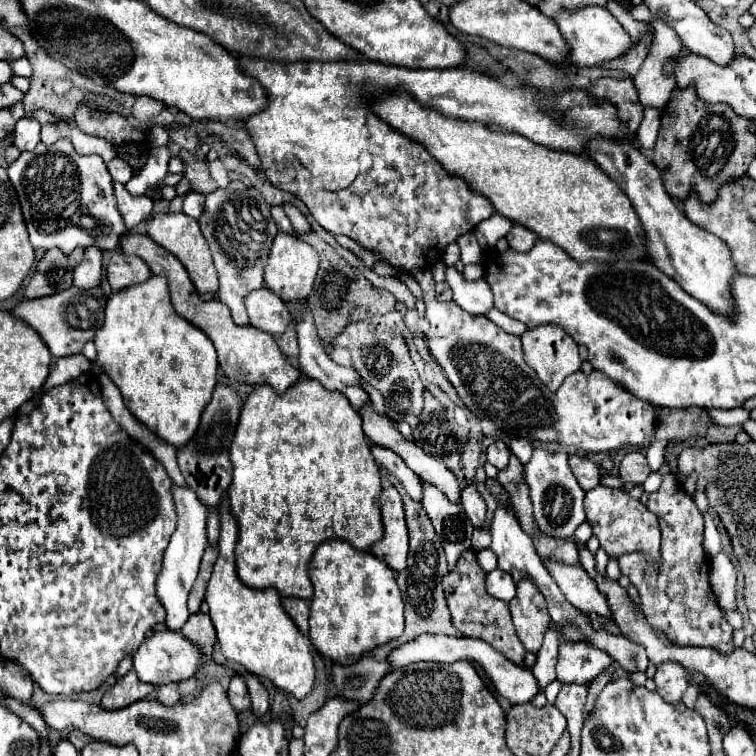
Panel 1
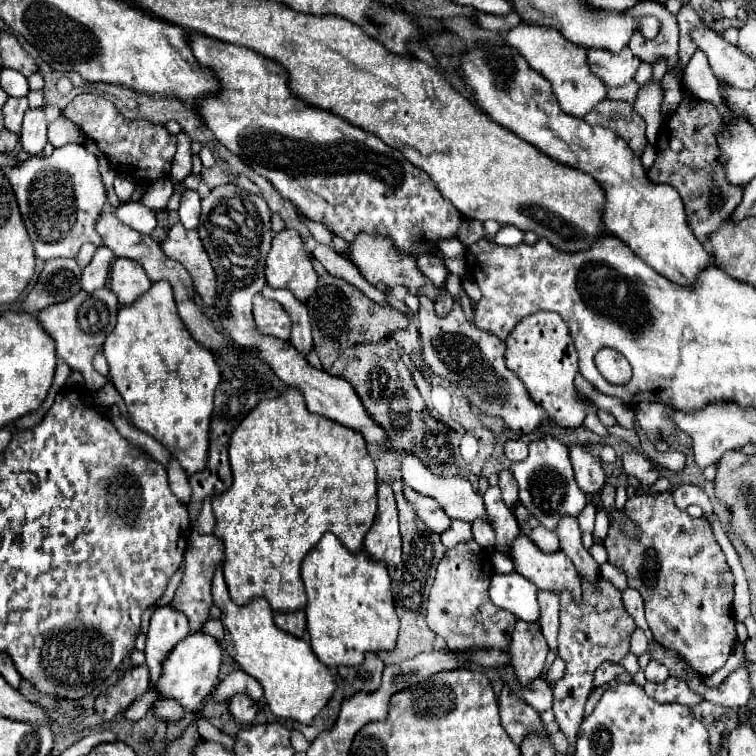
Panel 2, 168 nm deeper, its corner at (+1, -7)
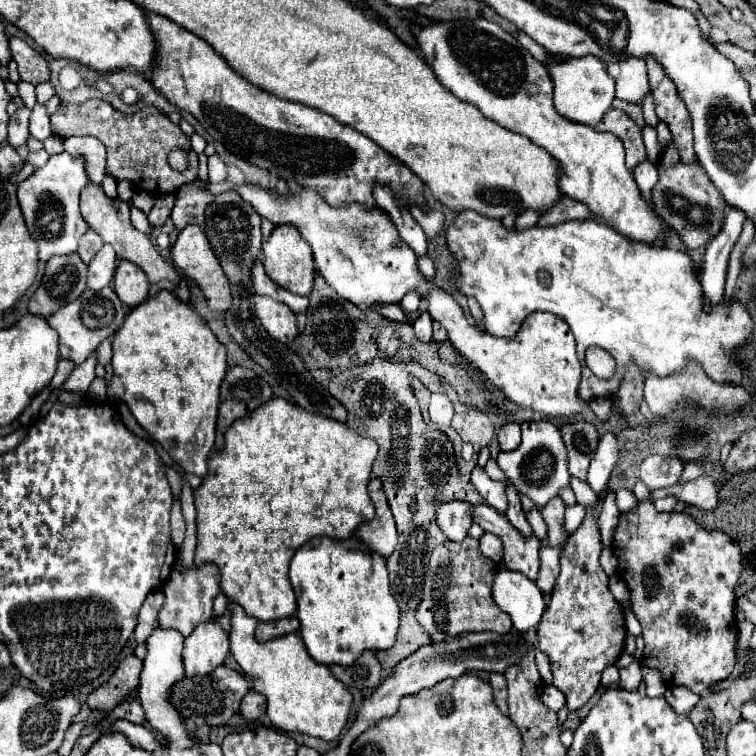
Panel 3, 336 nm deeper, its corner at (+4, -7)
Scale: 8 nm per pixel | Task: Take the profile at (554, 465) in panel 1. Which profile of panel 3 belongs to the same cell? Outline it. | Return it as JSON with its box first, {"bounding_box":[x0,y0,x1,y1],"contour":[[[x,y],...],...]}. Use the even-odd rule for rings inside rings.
{"bounding_box":[497,422,571,508],"contour":[[[531,422],[521,426],[521,446],[513,452],[499,452],[497,464],[505,476],[513,482],[519,494],[531,498],[537,508],[543,508],[549,500],[559,496],[559,492],[571,486],[571,474],[567,468],[567,448],[563,444],[561,432],[551,422]]]}

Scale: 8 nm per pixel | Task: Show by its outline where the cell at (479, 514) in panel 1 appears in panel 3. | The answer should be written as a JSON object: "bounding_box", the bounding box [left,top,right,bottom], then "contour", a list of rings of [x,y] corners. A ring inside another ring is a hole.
{"bounding_box":[479,532,501,564],"contour":[[[485,532],[485,536],[481,536],[479,542],[481,542],[481,552],[499,564],[501,562],[501,540],[497,540],[497,536]]]}

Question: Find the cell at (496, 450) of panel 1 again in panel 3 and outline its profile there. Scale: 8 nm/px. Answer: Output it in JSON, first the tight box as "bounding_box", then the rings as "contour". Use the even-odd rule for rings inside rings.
{"bounding_box":[505,482,531,536],"contour":[[[505,482],[505,492],[507,492],[507,498],[509,498],[509,508],[507,508],[507,518],[509,522],[523,534],[523,536],[531,536],[531,528],[525,520],[525,514],[521,510],[521,502],[519,502],[519,494],[517,490],[513,488],[511,482]]]}

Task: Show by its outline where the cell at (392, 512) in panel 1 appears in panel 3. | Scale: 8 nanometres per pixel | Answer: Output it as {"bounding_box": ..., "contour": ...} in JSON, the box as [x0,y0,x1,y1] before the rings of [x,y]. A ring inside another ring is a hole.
{"bounding_box":[355,478,397,558],"contour":[[[373,478],[369,482],[369,496],[375,504],[375,518],[369,524],[361,524],[355,534],[357,538],[361,538],[373,552],[381,554],[383,558],[389,556],[389,552],[395,550],[397,546],[397,530],[395,530],[395,520],[389,508],[389,502],[385,498],[381,480]]]}

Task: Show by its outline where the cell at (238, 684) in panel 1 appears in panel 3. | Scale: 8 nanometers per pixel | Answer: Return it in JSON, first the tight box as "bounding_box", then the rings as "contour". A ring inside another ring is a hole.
{"bounding_box":[239,690,265,720],"contour":[[[249,690],[243,700],[241,700],[241,706],[239,706],[239,714],[245,718],[245,720],[257,720],[265,714],[265,698],[255,692],[255,690]]]}

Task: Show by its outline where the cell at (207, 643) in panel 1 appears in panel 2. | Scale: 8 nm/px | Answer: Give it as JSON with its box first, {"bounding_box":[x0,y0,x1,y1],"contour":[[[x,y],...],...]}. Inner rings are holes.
{"bounding_box":[202,620,224,640],"contour":[[[208,620],[206,624],[204,624],[204,628],[202,628],[202,632],[208,632],[208,634],[212,634],[216,640],[224,640],[224,628],[222,628],[222,624],[220,624],[220,620]]]}

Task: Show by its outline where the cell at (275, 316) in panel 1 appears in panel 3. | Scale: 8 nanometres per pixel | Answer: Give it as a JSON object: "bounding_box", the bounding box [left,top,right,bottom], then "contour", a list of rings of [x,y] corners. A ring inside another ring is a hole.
{"bounding_box":[253,296,297,344],"contour":[[[253,296],[253,304],[257,318],[271,338],[283,344],[291,344],[297,338],[297,318],[289,310],[289,306],[265,296]]]}

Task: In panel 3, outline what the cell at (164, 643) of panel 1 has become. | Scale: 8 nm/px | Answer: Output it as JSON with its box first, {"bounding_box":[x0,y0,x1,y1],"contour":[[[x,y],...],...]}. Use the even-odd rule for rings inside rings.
{"bounding_box":[183,622,229,676],"contour":[[[215,622],[199,624],[191,636],[185,638],[183,666],[185,676],[207,676],[223,664],[229,652],[229,640]]]}

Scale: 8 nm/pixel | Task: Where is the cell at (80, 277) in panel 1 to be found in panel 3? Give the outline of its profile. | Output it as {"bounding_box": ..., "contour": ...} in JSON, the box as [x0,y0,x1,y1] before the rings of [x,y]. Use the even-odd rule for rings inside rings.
{"bounding_box":[87,244,117,290],"contour":[[[105,244],[97,256],[89,262],[89,272],[87,272],[87,288],[91,290],[101,290],[111,284],[111,278],[117,268],[117,256],[109,244]]]}

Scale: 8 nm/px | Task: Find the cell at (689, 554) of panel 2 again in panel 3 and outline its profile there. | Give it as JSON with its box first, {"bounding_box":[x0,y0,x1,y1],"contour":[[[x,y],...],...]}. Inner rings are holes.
{"bounding_box":[611,500,741,694],"contour":[[[651,500],[639,502],[633,510],[619,516],[619,526],[615,528],[613,544],[615,546],[611,546],[611,550],[619,558],[617,574],[625,580],[625,584],[631,590],[631,610],[635,612],[637,620],[641,622],[641,628],[643,628],[645,650],[643,650],[643,660],[641,662],[645,666],[659,668],[661,674],[663,674],[663,680],[669,686],[683,684],[683,686],[691,688],[697,694],[703,694],[709,688],[711,682],[729,678],[731,672],[733,672],[733,666],[735,666],[735,642],[737,642],[737,620],[733,616],[735,616],[735,586],[737,586],[737,580],[739,580],[739,574],[741,574],[741,550],[739,550],[739,546],[735,542],[731,542],[731,538],[723,532],[717,532],[717,530],[709,532],[709,530],[697,526],[693,522],[693,518],[687,516],[685,512],[657,512]]]}

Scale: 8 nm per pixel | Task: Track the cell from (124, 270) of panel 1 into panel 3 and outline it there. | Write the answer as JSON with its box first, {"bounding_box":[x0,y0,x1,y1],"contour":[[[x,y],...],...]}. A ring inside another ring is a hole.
{"bounding_box":[113,260,149,308],"contour":[[[129,260],[119,262],[115,270],[115,278],[113,278],[113,288],[119,300],[129,308],[141,304],[149,296],[149,280],[145,272]]]}

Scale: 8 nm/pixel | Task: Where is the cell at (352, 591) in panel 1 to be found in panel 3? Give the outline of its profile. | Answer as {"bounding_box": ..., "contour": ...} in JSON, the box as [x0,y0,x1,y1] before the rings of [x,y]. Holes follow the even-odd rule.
{"bounding_box":[289,536,399,666],"contour":[[[355,536],[347,540],[313,538],[299,548],[291,560],[289,580],[297,596],[297,618],[301,622],[301,638],[307,652],[319,664],[331,666],[353,664],[365,650],[387,650],[395,644],[399,630],[399,608],[389,592],[385,558],[373,554]]]}

